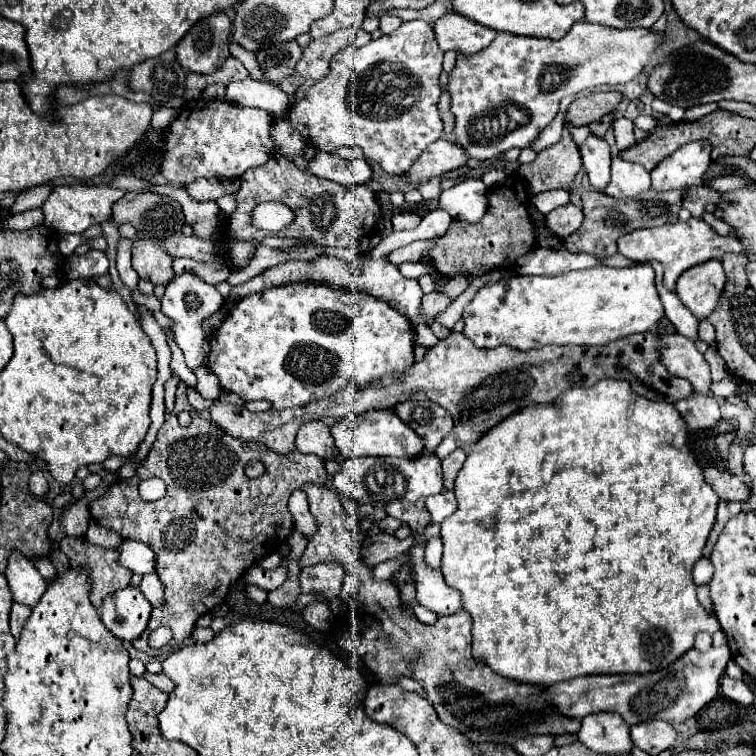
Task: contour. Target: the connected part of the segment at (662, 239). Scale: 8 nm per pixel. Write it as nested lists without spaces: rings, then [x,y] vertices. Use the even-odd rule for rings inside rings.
[[[689,218],[687,222],[675,222],[675,224],[663,224],[657,226],[653,230],[633,230],[625,236],[621,236],[621,240],[617,240],[619,252],[633,260],[633,262],[649,262],[649,260],[659,260],[665,268],[665,286],[667,290],[675,290],[675,282],[677,278],[691,266],[703,264],[711,258],[723,258],[729,252],[743,252],[743,246],[737,238],[731,236],[719,236],[705,220],[697,220],[697,218]]]

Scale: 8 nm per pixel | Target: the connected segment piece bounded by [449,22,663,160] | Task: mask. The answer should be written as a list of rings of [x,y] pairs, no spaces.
[[[589,22],[573,24],[563,40],[533,40],[501,32],[489,48],[469,56],[457,56],[457,64],[449,74],[451,114],[455,116],[451,140],[475,160],[491,160],[509,148],[529,148],[541,130],[557,116],[561,98],[607,82],[633,80],[649,62],[661,40],[663,34],[653,34],[645,28],[613,30]]]

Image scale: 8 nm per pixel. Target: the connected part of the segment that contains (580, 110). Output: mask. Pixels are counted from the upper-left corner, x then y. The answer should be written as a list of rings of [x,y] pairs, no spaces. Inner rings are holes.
[[[593,92],[583,98],[577,98],[573,104],[569,104],[565,114],[565,124],[569,128],[591,124],[593,120],[599,120],[601,116],[615,110],[615,106],[621,102],[619,92]]]

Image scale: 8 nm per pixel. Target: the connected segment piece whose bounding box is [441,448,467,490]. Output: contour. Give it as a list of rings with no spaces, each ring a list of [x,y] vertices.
[[[457,448],[457,450],[451,452],[447,458],[441,460],[441,464],[443,464],[443,478],[445,478],[445,488],[447,488],[447,490],[453,490],[457,472],[461,470],[465,458],[467,458],[467,454],[463,452],[463,448]]]

